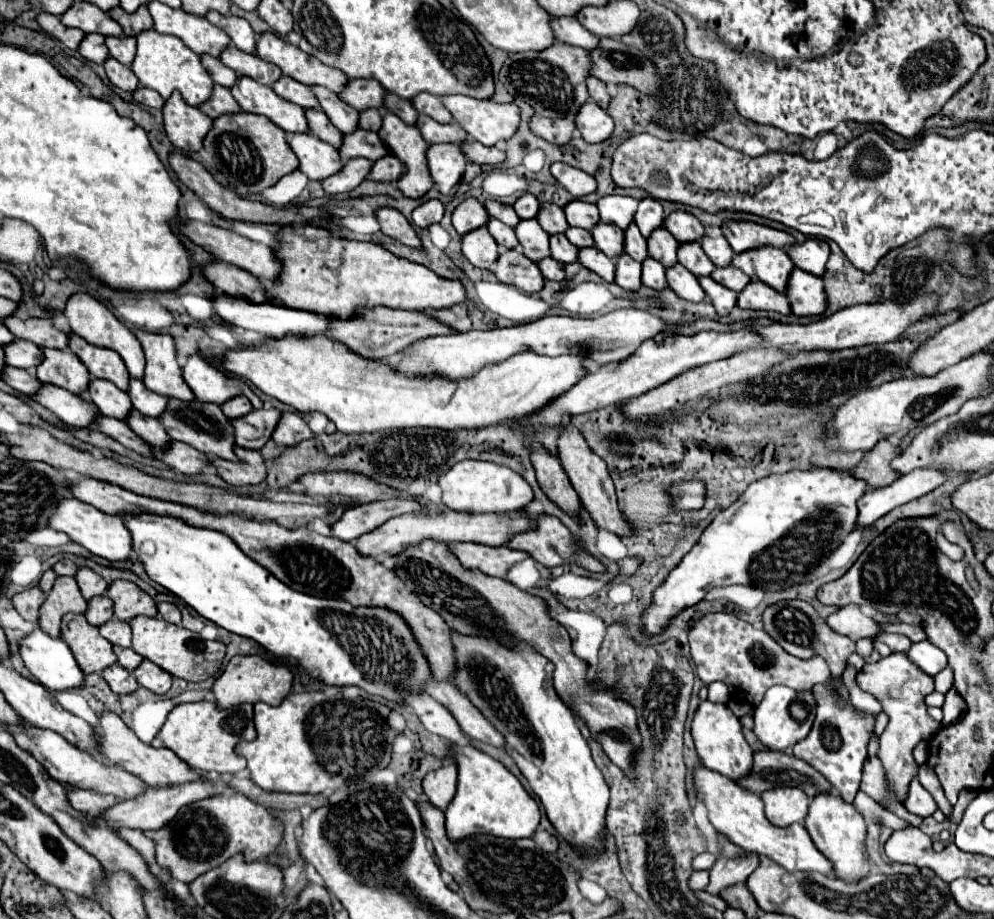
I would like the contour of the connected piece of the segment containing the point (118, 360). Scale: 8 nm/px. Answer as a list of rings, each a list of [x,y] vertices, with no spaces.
[[[70,335],[70,347],[68,349],[74,355],[78,355],[78,359],[90,369],[92,377],[108,379],[118,389],[128,391],[130,375],[126,373],[126,365],[122,365],[122,357],[118,357],[118,353],[114,353],[112,349],[102,349],[102,347],[90,345],[78,335]]]

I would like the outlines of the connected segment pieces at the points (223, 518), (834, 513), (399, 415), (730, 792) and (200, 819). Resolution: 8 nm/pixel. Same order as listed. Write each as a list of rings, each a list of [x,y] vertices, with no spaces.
[[[70,477],[68,487],[72,491],[72,497],[94,505],[102,513],[108,515],[122,515],[126,511],[148,511],[158,515],[172,515],[188,525],[194,527],[206,527],[214,531],[226,533],[248,557],[258,561],[262,567],[270,569],[274,577],[278,577],[282,583],[292,587],[294,591],[322,597],[322,599],[348,599],[352,607],[384,607],[394,613],[398,613],[406,625],[410,627],[416,643],[420,645],[422,655],[426,657],[430,665],[430,673],[436,681],[452,679],[454,675],[454,647],[450,645],[450,627],[444,625],[438,613],[434,613],[430,607],[422,605],[418,597],[398,579],[398,575],[390,569],[386,569],[376,559],[360,555],[350,543],[342,543],[334,537],[324,537],[314,531],[306,529],[284,529],[276,523],[262,523],[256,519],[246,519],[240,515],[214,515],[206,511],[198,511],[192,507],[184,507],[178,503],[148,499],[142,495],[136,495],[132,491],[126,491],[118,485],[98,481],[92,477]]]
[[[808,469],[808,471],[790,471],[786,475],[770,475],[760,481],[754,481],[752,485],[748,485],[748,489],[740,495],[738,501],[734,501],[728,509],[722,509],[714,517],[714,521],[702,533],[700,541],[692,547],[692,551],[680,561],[678,567],[670,571],[664,583],[654,591],[652,605],[642,613],[644,635],[648,637],[660,635],[676,615],[700,603],[706,591],[714,587],[750,585],[762,591],[778,591],[804,581],[808,573],[814,571],[818,563],[824,561],[832,551],[836,551],[838,545],[852,533],[854,521],[856,527],[870,527],[882,515],[890,513],[894,507],[900,507],[912,499],[918,499],[934,491],[946,479],[948,479],[946,473],[938,473],[936,469],[916,469],[914,473],[898,477],[888,487],[866,491],[866,483],[854,479],[852,475],[842,475],[840,471],[832,471],[832,469]]]
[[[288,333],[282,339],[266,339],[262,345],[230,349],[222,355],[222,367],[246,377],[266,395],[292,405],[300,413],[324,413],[342,433],[406,427],[438,427],[446,431],[486,427],[508,417],[532,413],[586,375],[580,355],[542,357],[526,351],[456,381],[438,375],[406,377],[396,373],[388,363],[364,359],[344,343],[320,333],[312,337]]]
[[[698,763],[694,767],[694,793],[706,805],[708,819],[714,825],[714,829],[720,835],[728,837],[734,845],[742,847],[744,851],[756,851],[760,855],[766,855],[790,873],[818,871],[826,877],[834,877],[830,861],[826,857],[822,857],[822,853],[818,853],[810,835],[806,833],[806,827],[802,823],[792,823],[790,827],[774,827],[766,819],[764,809],[762,809],[762,799],[756,793],[740,787],[736,781],[732,781],[716,771],[706,769],[702,763]]]
[[[242,793],[194,801],[182,807],[162,829],[146,831],[146,837],[156,843],[158,865],[170,869],[172,877],[184,883],[214,869],[216,865],[222,865],[236,853],[244,853],[246,861],[264,861],[280,845],[282,835],[282,823],[272,817],[266,807],[250,801]]]

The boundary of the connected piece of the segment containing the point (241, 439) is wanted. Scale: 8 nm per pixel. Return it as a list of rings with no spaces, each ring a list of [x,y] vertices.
[[[260,409],[250,411],[246,417],[232,421],[236,429],[236,443],[244,449],[262,449],[266,441],[272,437],[278,421],[280,421],[278,409]]]

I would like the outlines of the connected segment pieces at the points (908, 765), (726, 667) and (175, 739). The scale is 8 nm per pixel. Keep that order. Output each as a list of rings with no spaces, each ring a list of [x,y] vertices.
[[[892,653],[888,657],[882,657],[876,663],[864,665],[856,681],[864,691],[872,693],[880,701],[880,705],[884,707],[884,713],[890,717],[890,723],[878,741],[878,757],[886,771],[888,785],[894,791],[894,797],[900,803],[904,803],[908,797],[908,785],[918,775],[918,763],[914,761],[912,751],[920,741],[928,739],[940,729],[940,723],[936,723],[928,715],[926,711],[928,707],[924,703],[926,695],[934,691],[934,679],[928,673],[924,673],[920,667],[916,667],[906,653]]]
[[[730,613],[704,615],[690,631],[690,653],[692,653],[692,661],[696,665],[696,675],[702,679],[704,685],[722,681],[728,685],[730,697],[734,701],[740,701],[740,695],[742,695],[742,699],[750,705],[758,705],[762,701],[766,689],[770,689],[772,685],[788,685],[796,691],[806,691],[806,689],[812,689],[816,683],[826,683],[830,679],[830,669],[828,669],[826,661],[822,661],[822,657],[802,661],[802,659],[786,653],[764,629],[756,629],[754,625],[750,625]]]
[[[216,701],[182,703],[172,709],[158,739],[164,747],[174,749],[174,753],[196,771],[216,771],[216,773],[238,773],[246,767],[246,759],[240,757],[234,747],[244,739],[252,741],[256,737],[254,729],[254,709],[250,703],[242,703],[230,709],[220,709]]]

